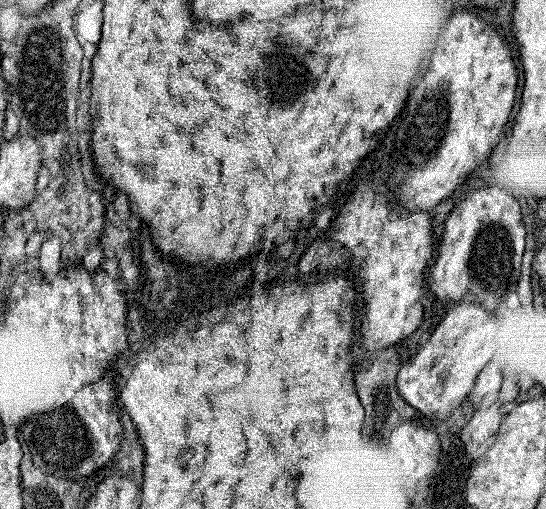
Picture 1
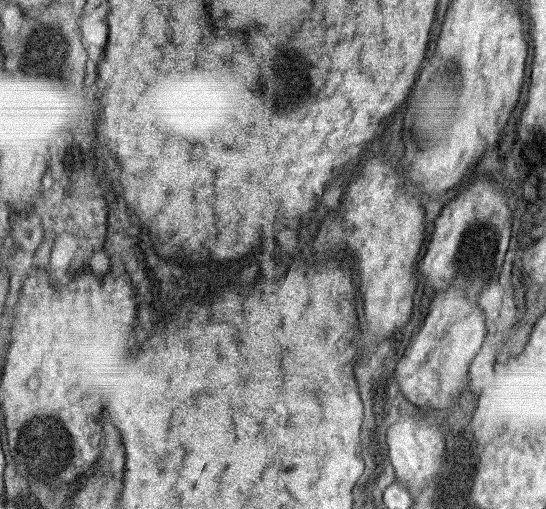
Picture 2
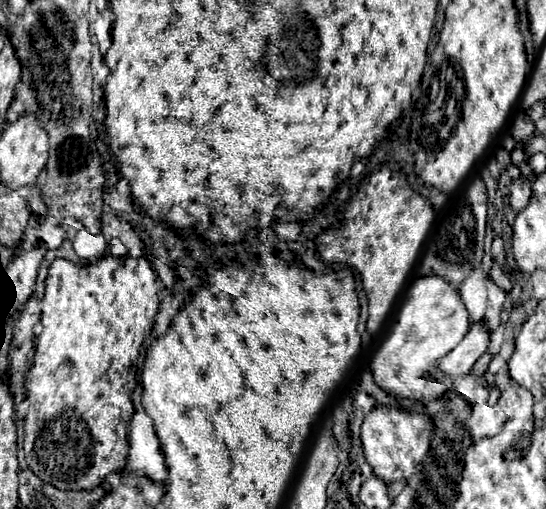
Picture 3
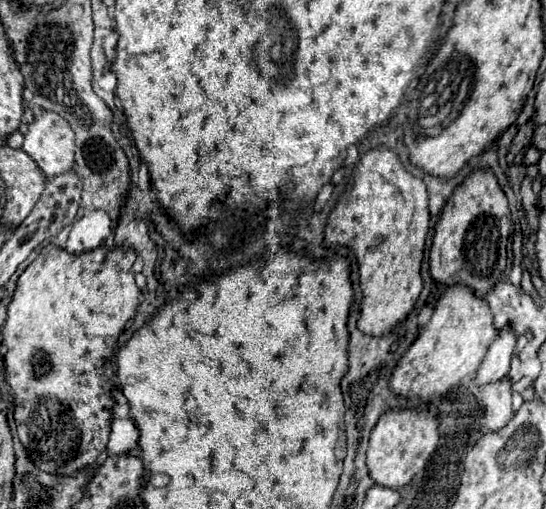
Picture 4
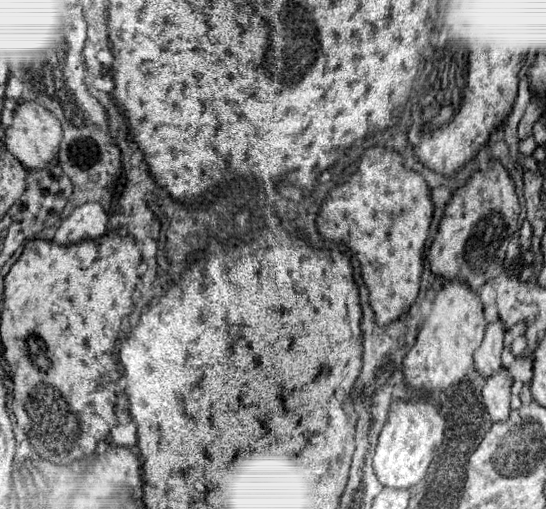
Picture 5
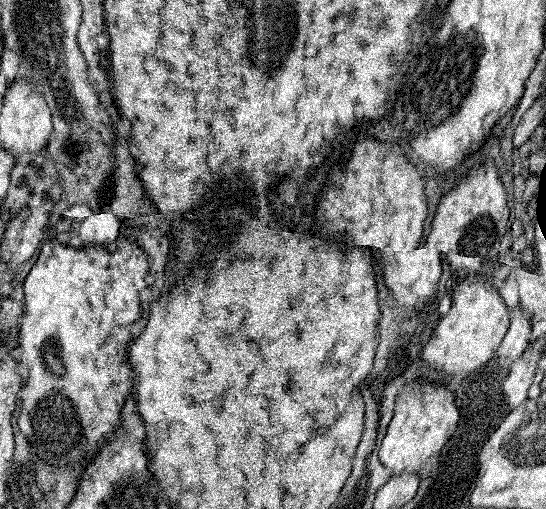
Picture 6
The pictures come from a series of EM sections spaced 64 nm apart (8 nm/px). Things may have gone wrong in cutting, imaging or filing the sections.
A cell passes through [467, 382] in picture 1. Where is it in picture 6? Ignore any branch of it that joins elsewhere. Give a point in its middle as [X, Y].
[465, 339]

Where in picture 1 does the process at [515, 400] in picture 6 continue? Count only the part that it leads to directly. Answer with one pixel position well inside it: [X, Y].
[481, 432]

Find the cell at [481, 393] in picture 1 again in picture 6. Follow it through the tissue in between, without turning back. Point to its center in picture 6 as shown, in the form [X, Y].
[516, 343]

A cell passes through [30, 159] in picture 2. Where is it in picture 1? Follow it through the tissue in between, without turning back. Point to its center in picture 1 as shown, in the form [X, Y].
[12, 178]

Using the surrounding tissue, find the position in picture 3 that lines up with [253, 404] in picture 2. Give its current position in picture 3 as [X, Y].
[282, 429]

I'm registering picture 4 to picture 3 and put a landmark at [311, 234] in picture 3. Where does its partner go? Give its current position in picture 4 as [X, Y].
[318, 225]

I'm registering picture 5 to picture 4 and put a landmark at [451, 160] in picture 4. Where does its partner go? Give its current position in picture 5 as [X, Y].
[454, 161]

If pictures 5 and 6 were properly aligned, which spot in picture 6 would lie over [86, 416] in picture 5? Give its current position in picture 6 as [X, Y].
[91, 421]

